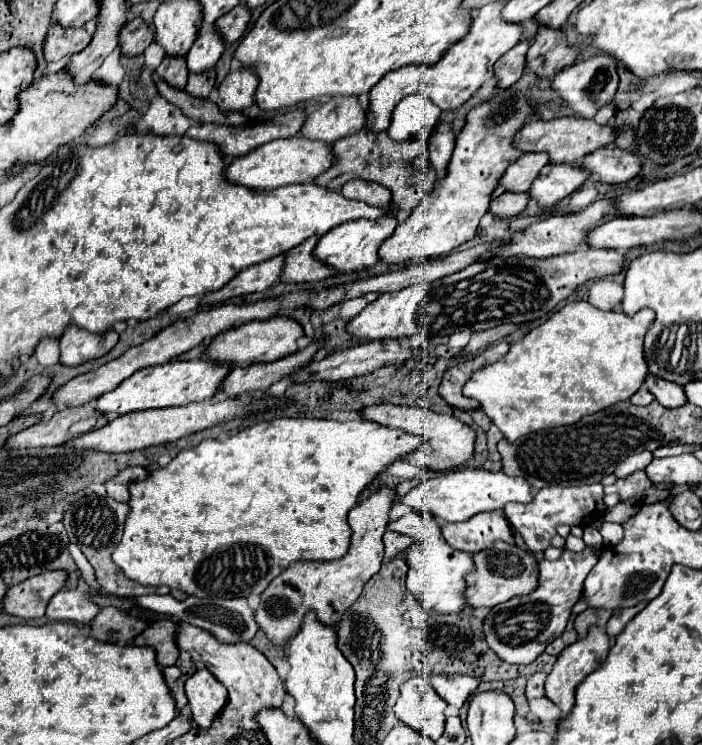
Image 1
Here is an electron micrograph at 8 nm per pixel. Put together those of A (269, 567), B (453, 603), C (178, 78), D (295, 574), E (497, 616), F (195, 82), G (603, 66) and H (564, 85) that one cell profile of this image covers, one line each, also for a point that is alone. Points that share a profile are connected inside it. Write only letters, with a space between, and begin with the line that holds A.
A
B
C
D
E
F
G H

